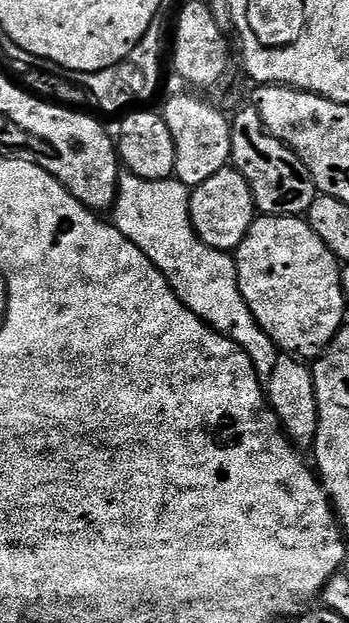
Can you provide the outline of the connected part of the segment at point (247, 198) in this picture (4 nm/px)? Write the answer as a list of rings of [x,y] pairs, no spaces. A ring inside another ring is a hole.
[[[232,167],[215,171],[211,179],[192,186],[189,194],[189,214],[199,239],[203,239],[207,247],[236,251],[255,220],[255,206],[247,179],[243,179],[241,172]]]

